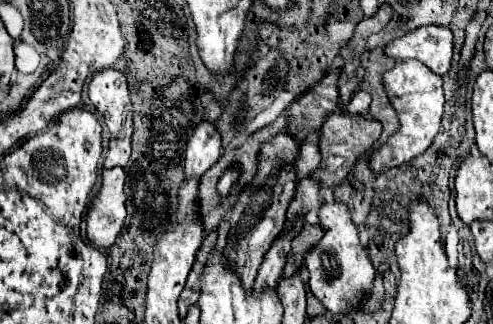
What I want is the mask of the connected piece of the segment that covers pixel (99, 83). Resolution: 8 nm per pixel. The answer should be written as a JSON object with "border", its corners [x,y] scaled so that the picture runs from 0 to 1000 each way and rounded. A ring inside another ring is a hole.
{"border":[[[205,216],[189,235],[189,247],[181,253],[181,309],[189,315],[189,327],[197,333],[201,352],[217,358],[217,389],[225,407],[225,438],[221,438],[221,469],[213,488],[213,519],[229,519],[229,512],[254,512],[262,481],[266,481],[266,414],[270,414],[270,358],[262,346],[266,333],[266,284],[262,284],[262,259],[254,228],[245,228],[241,216]]]}

